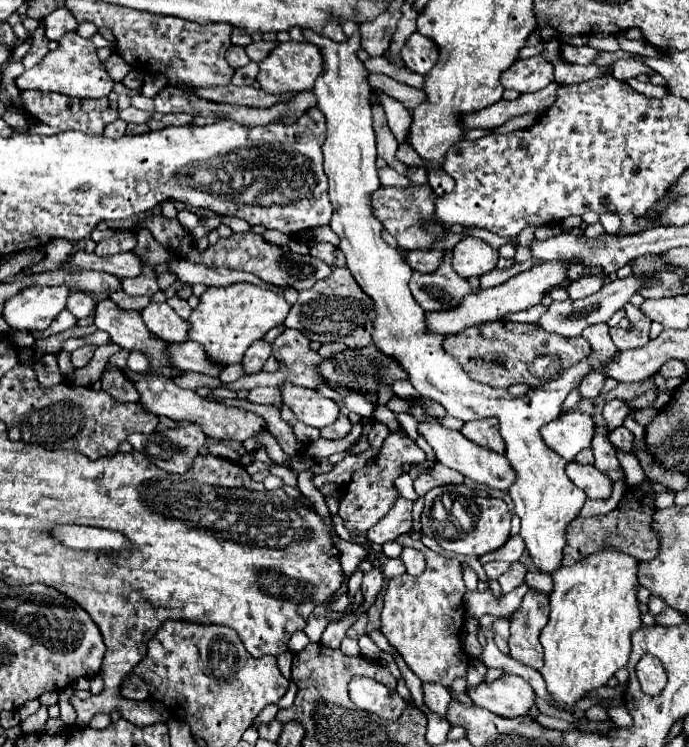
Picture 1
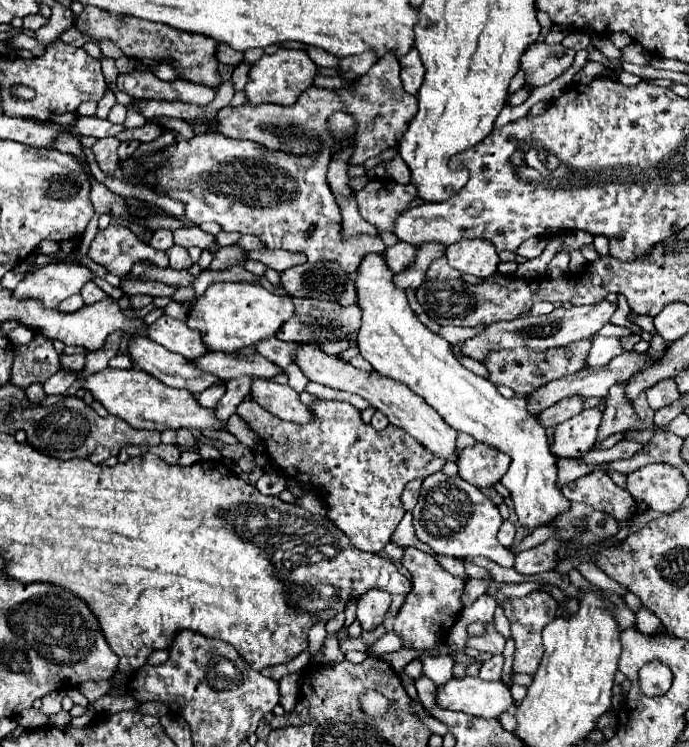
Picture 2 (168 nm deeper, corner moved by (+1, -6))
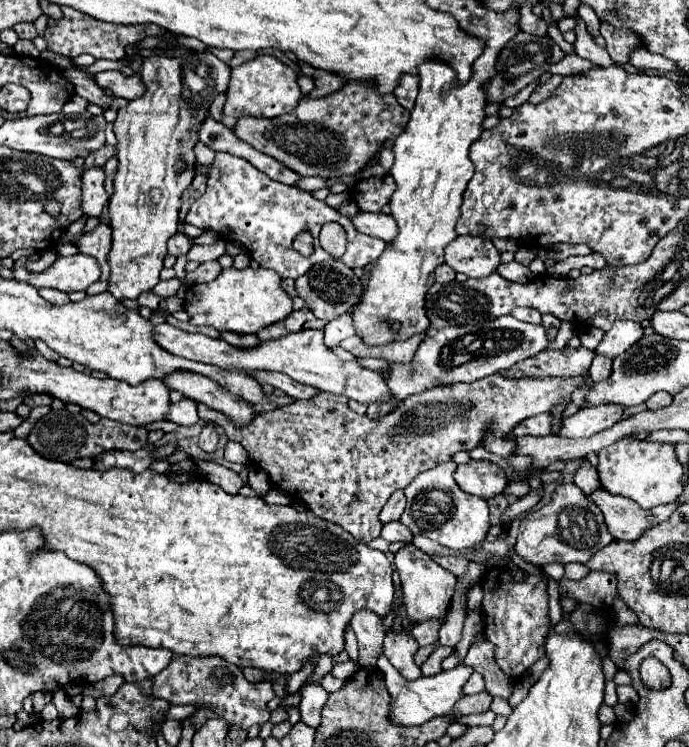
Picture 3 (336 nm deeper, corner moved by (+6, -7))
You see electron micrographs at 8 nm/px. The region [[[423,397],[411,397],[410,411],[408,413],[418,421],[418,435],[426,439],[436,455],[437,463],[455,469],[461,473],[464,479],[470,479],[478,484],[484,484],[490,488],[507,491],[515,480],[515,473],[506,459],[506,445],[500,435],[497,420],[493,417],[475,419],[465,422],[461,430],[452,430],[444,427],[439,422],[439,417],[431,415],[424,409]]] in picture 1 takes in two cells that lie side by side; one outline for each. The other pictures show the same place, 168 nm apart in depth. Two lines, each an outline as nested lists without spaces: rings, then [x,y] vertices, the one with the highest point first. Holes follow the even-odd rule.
[[[411,397],[410,411],[408,413],[418,421],[418,435],[421,435],[426,439],[428,445],[432,447],[433,452],[436,455],[437,463],[445,465],[450,469],[455,469],[457,473],[461,473],[464,479],[470,479],[478,484],[484,484],[490,488],[507,491],[511,487],[513,480],[515,480],[515,473],[512,467],[508,464],[508,460],[505,455],[499,455],[490,450],[472,443],[469,439],[466,439],[462,435],[461,430],[452,430],[444,427],[439,422],[439,417],[431,415],[424,409],[423,397]]]
[[[493,417],[469,420],[462,426],[461,432],[472,443],[499,455],[505,455],[506,445],[500,435],[497,420]]]

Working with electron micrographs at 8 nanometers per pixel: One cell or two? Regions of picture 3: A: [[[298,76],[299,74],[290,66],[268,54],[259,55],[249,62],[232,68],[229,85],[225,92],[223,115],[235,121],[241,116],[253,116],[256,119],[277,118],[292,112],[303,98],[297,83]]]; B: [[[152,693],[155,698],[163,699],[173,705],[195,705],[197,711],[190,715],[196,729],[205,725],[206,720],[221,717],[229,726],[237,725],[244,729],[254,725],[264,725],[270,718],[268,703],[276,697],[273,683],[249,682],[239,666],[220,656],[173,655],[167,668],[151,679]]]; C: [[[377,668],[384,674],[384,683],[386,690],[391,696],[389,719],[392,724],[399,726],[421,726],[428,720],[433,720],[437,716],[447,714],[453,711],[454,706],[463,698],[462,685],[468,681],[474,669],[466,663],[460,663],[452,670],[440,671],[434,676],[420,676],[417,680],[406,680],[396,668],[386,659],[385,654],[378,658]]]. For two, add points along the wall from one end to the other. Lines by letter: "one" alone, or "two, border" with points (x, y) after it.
A: one
B: one
C: one

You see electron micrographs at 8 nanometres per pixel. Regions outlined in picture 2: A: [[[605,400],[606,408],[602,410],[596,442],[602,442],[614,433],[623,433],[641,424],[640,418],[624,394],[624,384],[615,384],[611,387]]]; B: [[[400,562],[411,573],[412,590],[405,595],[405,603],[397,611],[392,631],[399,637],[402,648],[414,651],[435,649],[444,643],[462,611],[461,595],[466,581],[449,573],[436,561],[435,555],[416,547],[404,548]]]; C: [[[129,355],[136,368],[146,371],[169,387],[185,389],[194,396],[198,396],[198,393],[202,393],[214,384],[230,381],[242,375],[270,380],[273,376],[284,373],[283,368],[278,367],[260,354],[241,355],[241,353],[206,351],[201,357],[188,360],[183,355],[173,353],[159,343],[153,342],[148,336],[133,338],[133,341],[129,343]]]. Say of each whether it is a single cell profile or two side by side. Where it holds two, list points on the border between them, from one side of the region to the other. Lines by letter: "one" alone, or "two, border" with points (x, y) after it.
A: one
B: one
C: two, border (189, 361), (201, 370), (213, 374), (220, 381)

